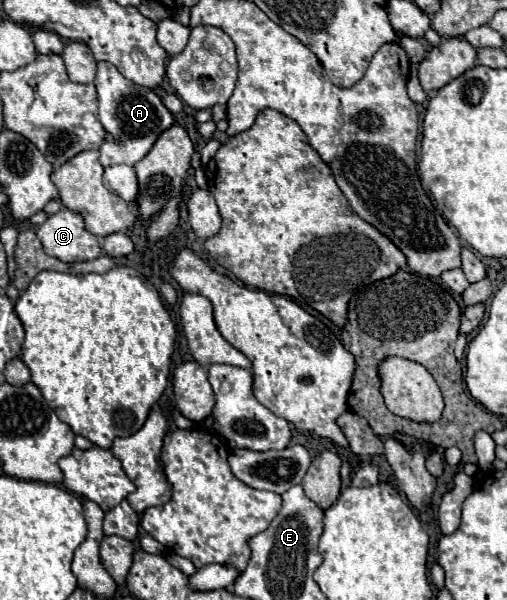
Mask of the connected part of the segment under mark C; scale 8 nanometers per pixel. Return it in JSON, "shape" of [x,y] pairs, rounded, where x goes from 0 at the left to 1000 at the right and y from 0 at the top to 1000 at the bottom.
{"shape":[[[130,345],[99,358],[71,382],[71,392],[95,425],[130,438],[178,435],[201,425],[193,395],[166,378],[166,365],[154,355]]]}

